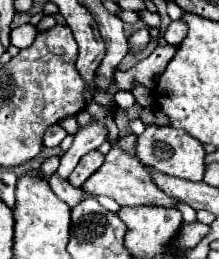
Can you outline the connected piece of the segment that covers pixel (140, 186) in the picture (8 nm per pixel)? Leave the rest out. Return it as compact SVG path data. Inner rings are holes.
M92 101L87 106L87 111L89 114L97 119L98 121L103 122L109 129L108 141L111 143L111 151L105 155L105 161L103 165L93 173L91 179L85 181L83 189L89 191L91 195L99 197L99 195L107 195L111 199L115 199L119 205L131 205L131 207L137 207L137 205L153 205L153 207L177 207L181 201L163 193L151 179L149 171L145 169L145 165L139 163L139 159L135 155L129 155L125 153L119 145L117 145L117 139L119 139L119 130L113 121L111 115L107 113L103 107L97 105L95 101Z

